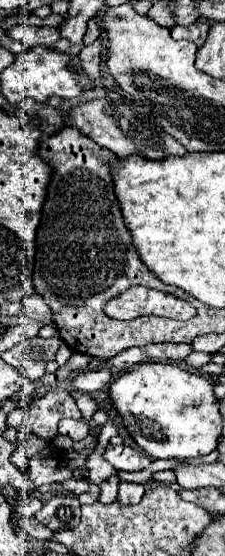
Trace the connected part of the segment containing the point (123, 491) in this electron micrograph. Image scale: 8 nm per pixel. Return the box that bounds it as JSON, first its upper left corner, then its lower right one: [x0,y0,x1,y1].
[117,482,143,504]

